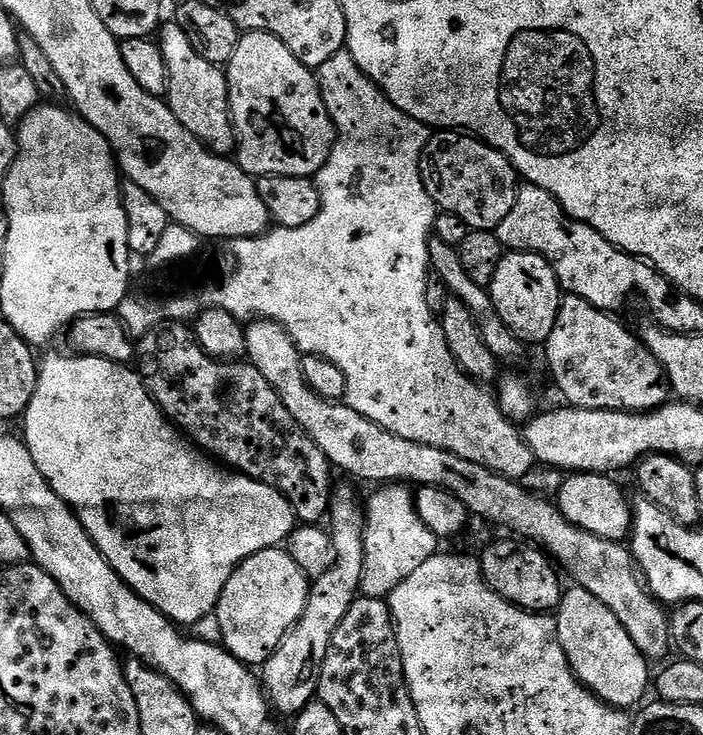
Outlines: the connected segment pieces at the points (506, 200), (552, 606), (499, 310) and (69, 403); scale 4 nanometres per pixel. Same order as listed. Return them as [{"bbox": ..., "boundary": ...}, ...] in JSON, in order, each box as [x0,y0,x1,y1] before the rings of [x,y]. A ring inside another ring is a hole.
[{"bbox":[420,130,518,232],"boundary":[[[440,130],[429,135],[425,139],[424,152],[420,156],[420,173],[426,186],[426,194],[437,209],[462,218],[462,222],[466,222],[470,230],[495,232],[502,218],[506,218],[506,214],[510,214],[510,210],[514,208],[518,191],[518,173],[515,166],[497,148],[492,148],[474,136],[455,130]]]},{"bbox":[479,538,562,613],"boundary":[[[516,538],[508,539],[512,540],[500,540],[497,544],[490,545],[484,553],[479,553],[480,572],[490,590],[494,590],[506,602],[524,608],[527,612],[555,613],[562,595],[561,573],[557,565],[539,547]]]},{"bbox":[490,251,562,345],"boundary":[[[505,251],[492,279],[490,295],[498,318],[525,345],[543,345],[550,338],[550,330],[554,330],[558,318],[562,289],[552,267],[538,254]]]},{"bbox":[22,354,298,625],"boundary":[[[67,354],[68,356],[48,356],[41,359],[36,373],[36,389],[30,398],[30,406],[24,411],[22,423],[24,432],[22,439],[27,444],[34,466],[42,470],[42,478],[72,507],[72,511],[82,522],[86,534],[94,542],[94,546],[106,558],[106,562],[117,572],[133,590],[150,606],[154,606],[173,625],[196,624],[213,615],[216,604],[220,600],[222,590],[230,578],[232,569],[238,567],[246,558],[258,554],[267,548],[283,545],[298,521],[292,504],[278,490],[266,486],[261,480],[252,480],[248,476],[233,474],[225,470],[215,459],[209,458],[191,440],[178,431],[175,424],[169,422],[154,398],[146,390],[139,372],[129,370],[125,365],[115,364],[109,360],[100,360],[96,356]]]}]

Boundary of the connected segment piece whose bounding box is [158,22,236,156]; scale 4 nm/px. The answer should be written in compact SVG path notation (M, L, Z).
M175 22L165 23L159 29L158 36L161 36L158 43L168 75L168 109L178 118L178 122L182 122L184 129L208 151L218 156L228 156L235 149L236 133L232 126L232 111L228 105L228 78L225 69L221 65L206 62L206 58L202 58L202 54L198 54L198 50L190 46L190 38L186 38L185 32Z

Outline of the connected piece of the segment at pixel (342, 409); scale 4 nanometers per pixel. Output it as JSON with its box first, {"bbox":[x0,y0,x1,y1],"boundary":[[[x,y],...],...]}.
{"bbox":[244,318,670,662],"boundary":[[[259,318],[251,321],[244,329],[246,338],[246,360],[252,364],[270,382],[270,386],[282,398],[282,406],[290,410],[290,418],[302,426],[302,430],[326,454],[329,464],[337,473],[345,472],[348,476],[353,476],[356,480],[373,480],[376,484],[408,484],[413,480],[413,485],[425,488],[445,488],[462,506],[468,508],[473,517],[481,516],[484,520],[489,520],[492,524],[501,524],[504,528],[509,528],[509,533],[523,538],[528,542],[535,542],[565,573],[569,572],[573,576],[575,583],[579,587],[590,590],[590,594],[597,596],[626,626],[626,634],[634,638],[634,646],[650,662],[656,660],[663,661],[670,652],[670,637],[668,634],[668,617],[665,605],[661,604],[651,592],[648,591],[643,579],[638,575],[636,562],[632,558],[632,553],[623,543],[615,540],[603,540],[578,526],[571,524],[560,512],[559,507],[551,499],[541,498],[532,492],[526,491],[519,482],[507,480],[505,476],[498,476],[491,472],[486,466],[478,466],[474,462],[466,462],[466,458],[458,458],[458,454],[450,454],[441,448],[426,446],[418,442],[410,442],[410,438],[398,438],[398,434],[388,432],[382,426],[370,422],[370,418],[362,418],[358,410],[349,408],[347,403],[335,400],[324,400],[304,380],[304,361],[302,353],[296,344],[293,343],[287,331],[280,324],[275,324],[273,320],[261,320]]]}

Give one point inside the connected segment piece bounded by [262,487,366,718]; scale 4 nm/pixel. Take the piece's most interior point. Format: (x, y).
(291, 680)

